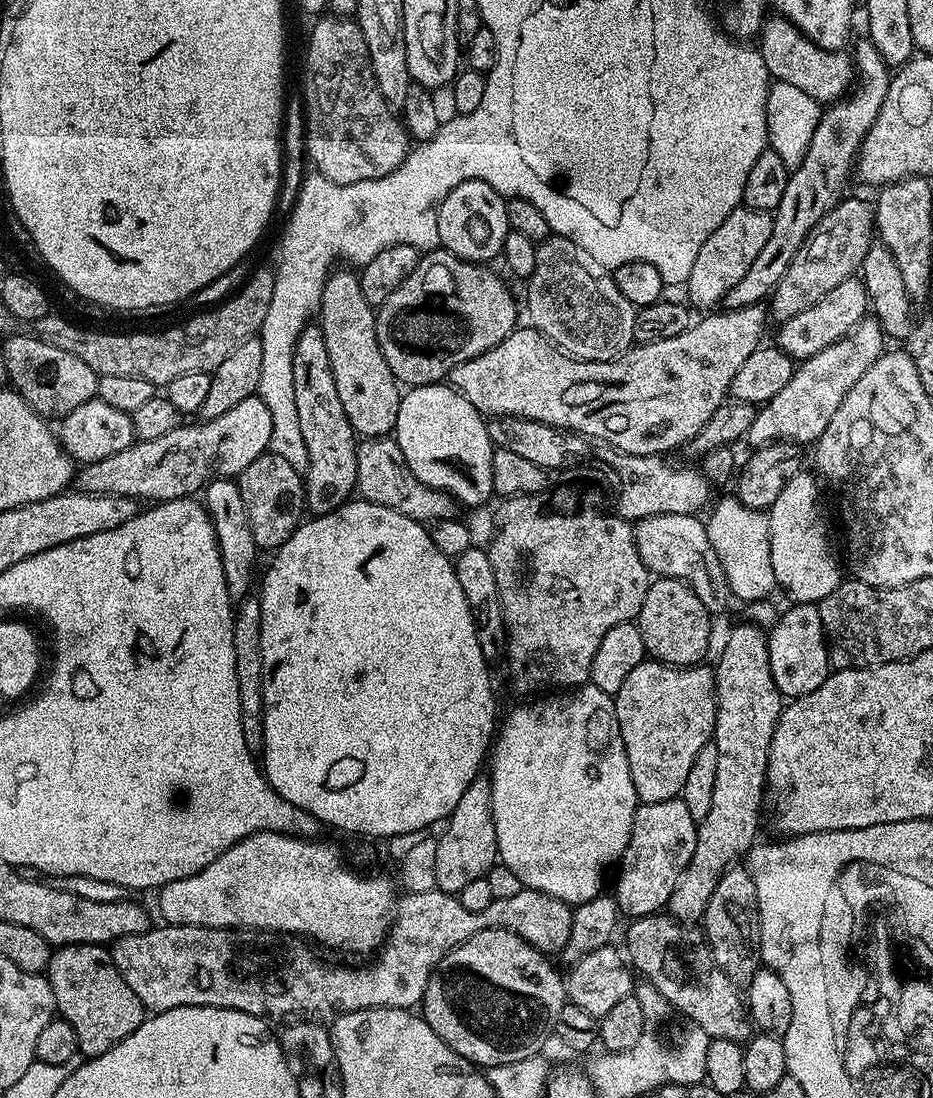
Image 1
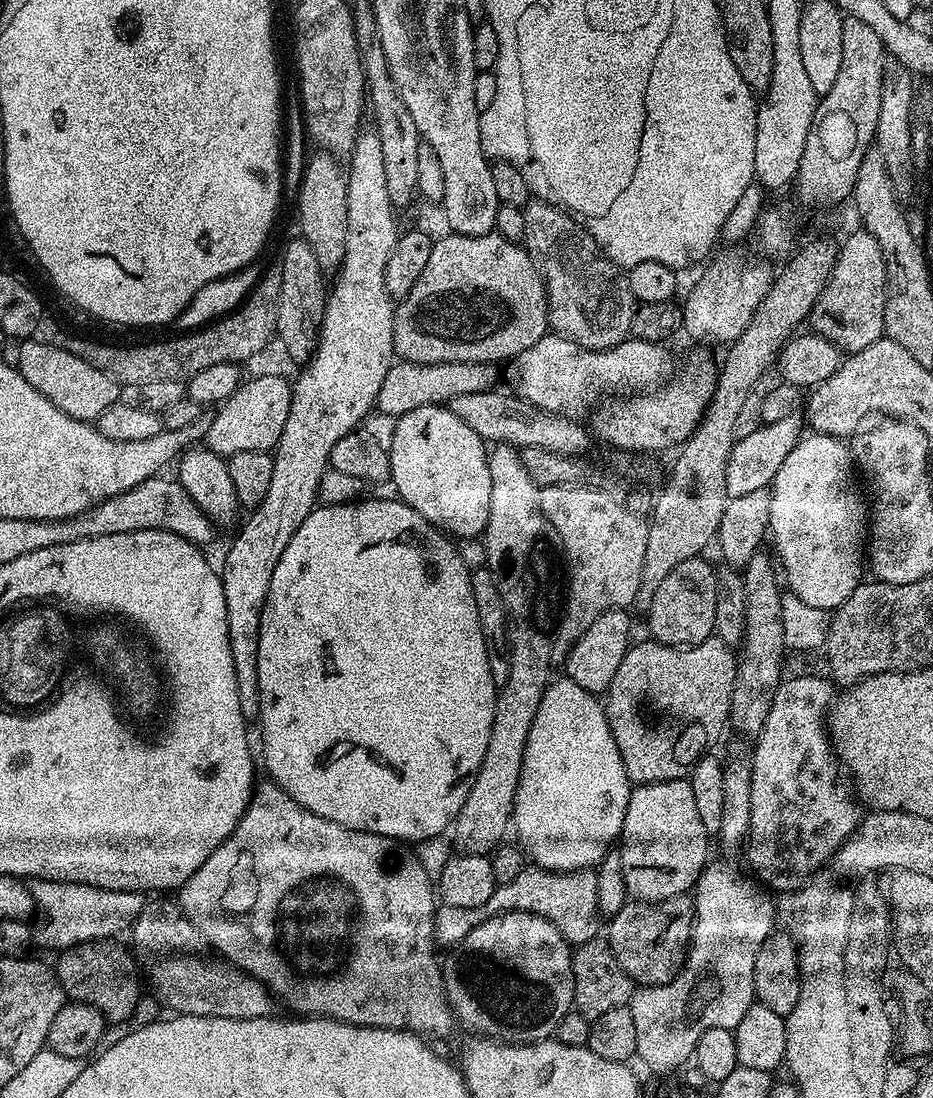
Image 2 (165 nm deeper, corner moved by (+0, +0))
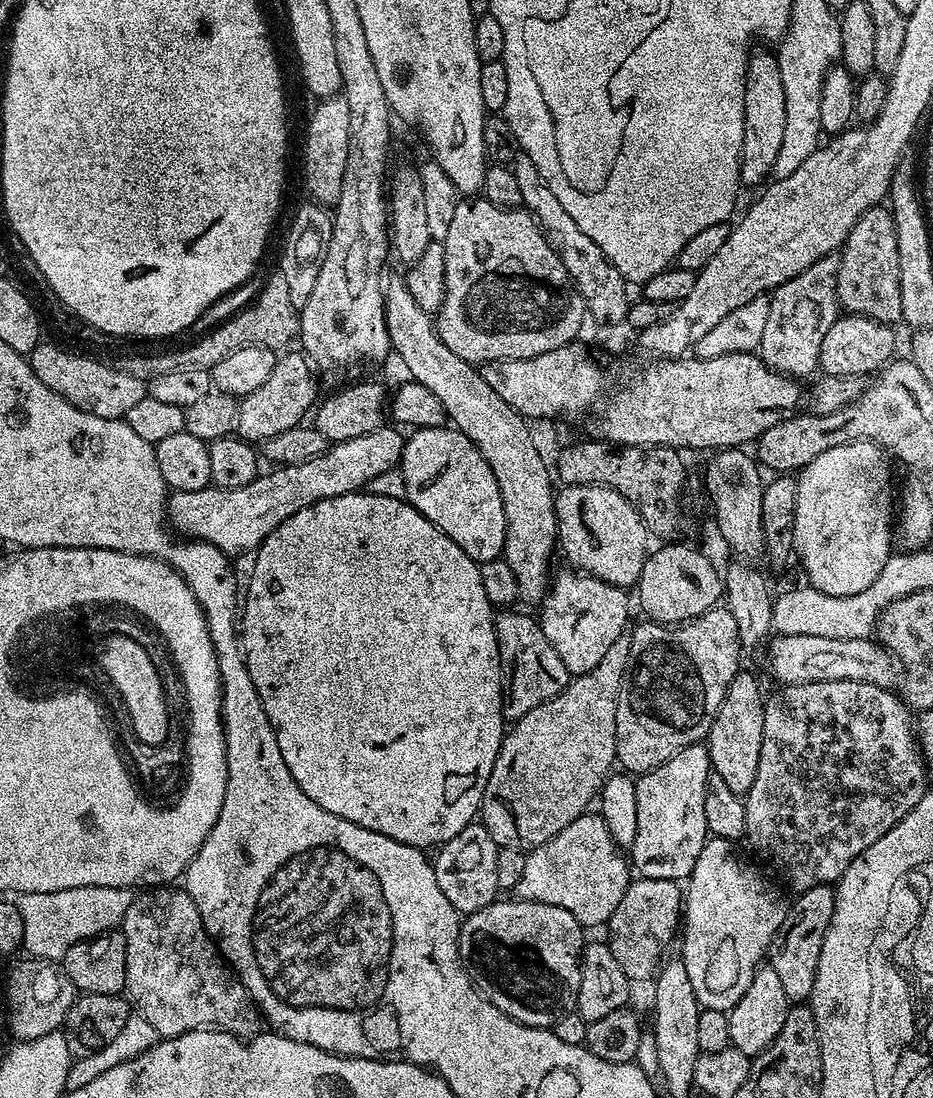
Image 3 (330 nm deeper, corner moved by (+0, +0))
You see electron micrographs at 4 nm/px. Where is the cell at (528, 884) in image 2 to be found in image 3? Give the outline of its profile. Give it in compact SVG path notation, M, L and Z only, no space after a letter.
M598 814L579 816L566 830L554 834L550 842L532 849L526 855L526 870L518 878L515 899L542 902L546 906L562 906L570 910L576 921L591 930L607 925L608 919L618 910L622 894L630 883L630 864L625 853L610 838L606 822Z

